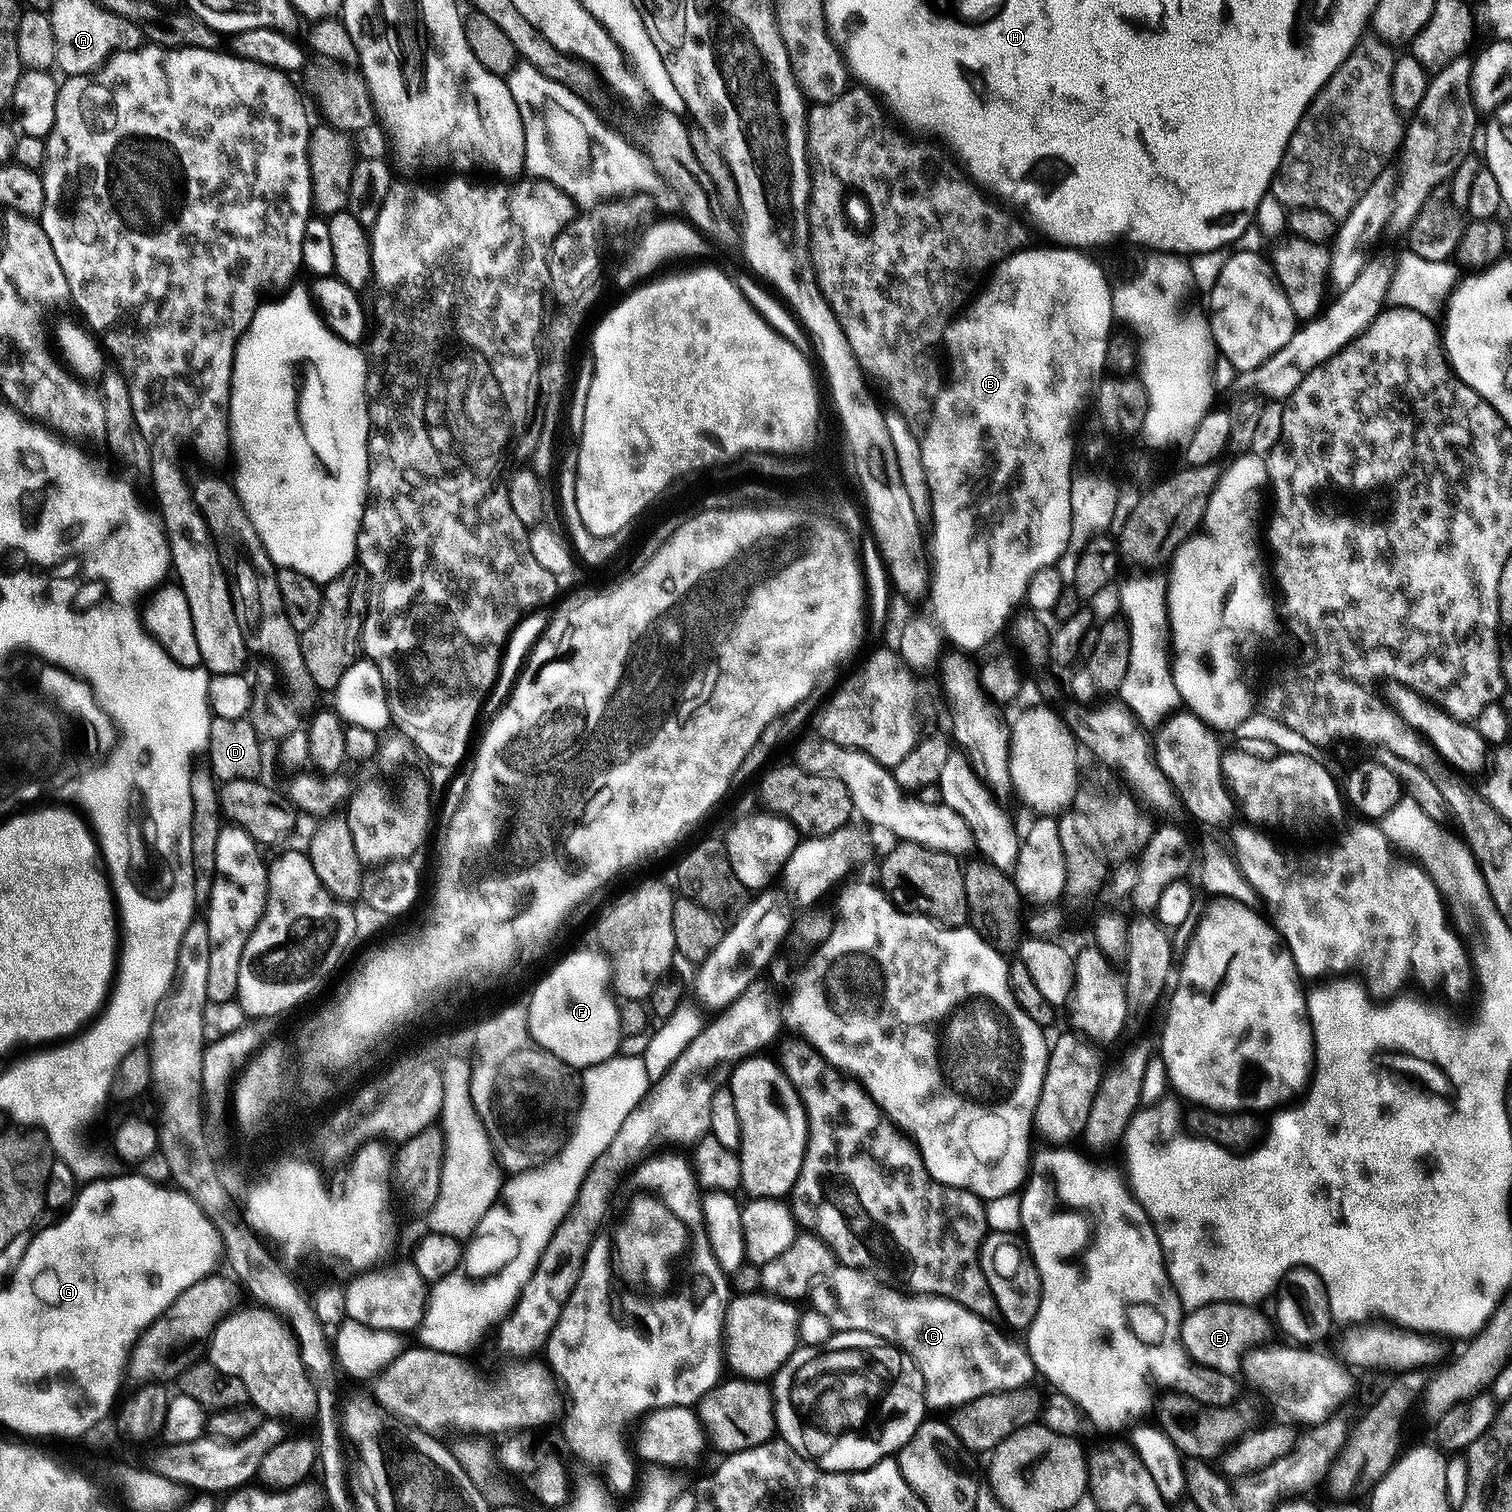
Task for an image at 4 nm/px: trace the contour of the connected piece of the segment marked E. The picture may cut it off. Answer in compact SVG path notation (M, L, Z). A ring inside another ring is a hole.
M1232 1301L1210 1303L1191 1309L1180 1322L1180 1341L1189 1358L1204 1368L1232 1374L1241 1367L1244 1354L1251 1348L1263 1345L1274 1332L1274 1324L1255 1307L1233 1304Z

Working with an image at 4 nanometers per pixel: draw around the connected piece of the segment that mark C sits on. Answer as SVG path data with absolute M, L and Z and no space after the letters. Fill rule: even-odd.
M837 1266L831 1268L825 1276L815 1280L812 1284L810 1293L811 1311L822 1314L822 1318L826 1318L826 1322L830 1322L830 1326L836 1332L865 1332L866 1334L874 1334L878 1338L888 1341L889 1344L896 1345L901 1352L905 1352L909 1358L918 1366L918 1370L922 1374L922 1382L924 1383L924 1402L929 1409L932 1408L948 1408L947 1410L955 1410L961 1408L963 1404L974 1402L974 1398L982 1398L986 1394L994 1394L995 1392L1012 1392L1015 1388L1026 1388L1033 1383L1032 1376L1037 1375L1034 1362L1030 1358L1027 1347L1023 1343L1020 1344L1016 1340L1011 1340L1007 1336L1007 1331L999 1332L998 1329L992 1325L991 1319L974 1314L966 1306L962 1306L958 1302L954 1302L945 1296L918 1296L907 1290L901 1290L891 1284L886 1284L882 1280L877 1280L875 1276L868 1275L867 1272L860 1271L859 1268L846 1268Z

